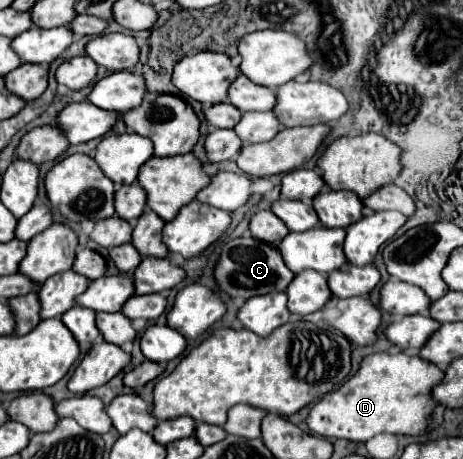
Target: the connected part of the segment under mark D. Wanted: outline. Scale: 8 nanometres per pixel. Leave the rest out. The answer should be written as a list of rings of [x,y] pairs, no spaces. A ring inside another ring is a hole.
[[[373,353],[367,355],[359,367],[359,371],[347,379],[337,391],[331,391],[323,395],[313,409],[309,411],[307,425],[313,433],[327,437],[327,439],[347,439],[355,443],[365,443],[373,435],[379,433],[393,433],[393,435],[423,435],[429,429],[431,415],[435,407],[439,405],[431,391],[435,385],[439,385],[443,379],[443,371],[421,357],[407,357],[405,353]]]

